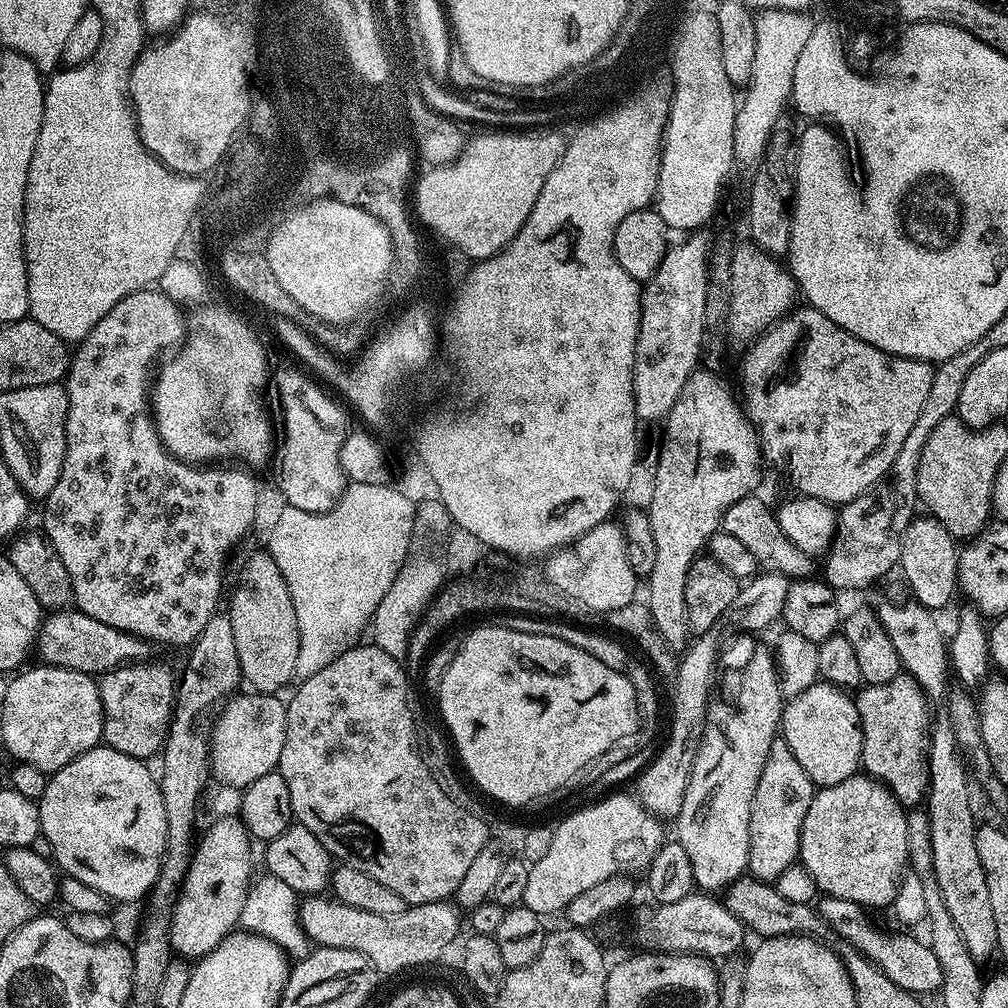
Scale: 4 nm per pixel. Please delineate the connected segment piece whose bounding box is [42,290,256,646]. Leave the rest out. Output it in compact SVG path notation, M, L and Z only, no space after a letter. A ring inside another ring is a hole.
M141 290L131 292L122 298L108 313L106 318L90 330L90 334L79 341L80 348L71 353L66 373L68 389L68 417L66 418L66 454L62 462L62 474L58 474L58 482L54 490L43 501L44 529L43 535L50 541L50 546L62 558L62 566L66 566L66 574L70 574L72 583L72 600L75 607L85 612L98 622L106 622L106 626L114 626L120 632L128 632L145 642L157 640L160 644L191 645L202 634L202 626L217 615L216 603L220 600L220 587L224 584L224 563L232 552L232 547L247 534L256 520L256 484L242 472L199 472L199 467L191 463L181 463L168 451L156 433L153 415L150 411L150 381L148 367L152 359L160 352L163 344L183 341L186 336L186 322L180 318L181 305L175 304L170 297L159 290Z

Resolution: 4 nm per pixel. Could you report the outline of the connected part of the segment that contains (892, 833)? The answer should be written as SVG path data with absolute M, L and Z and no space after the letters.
M857 774L829 788L819 789L806 810L800 835L799 863L814 878L817 889L824 896L846 898L865 910L892 906L899 894L900 883L905 879L904 867L908 864L908 816L905 805L896 795L867 774Z

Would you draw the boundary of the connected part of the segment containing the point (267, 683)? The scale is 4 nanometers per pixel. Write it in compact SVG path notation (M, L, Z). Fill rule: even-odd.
M266 550L256 552L240 568L240 577L236 580L236 589L232 592L232 601L226 608L226 615L230 618L230 626L234 626L234 650L238 650L238 662L240 663L240 674L245 685L249 684L249 689L260 694L276 694L288 684L288 679L296 676L296 663L298 662L298 646L300 645L300 631L298 630L298 618L294 614L294 602L290 590L286 586L286 578L282 578L282 570L278 570L278 562Z

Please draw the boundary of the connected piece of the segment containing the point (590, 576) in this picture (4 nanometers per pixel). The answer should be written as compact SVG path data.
M605 522L594 526L571 546L553 551L547 557L547 583L553 584L560 592L579 600L585 609L601 614L618 610L637 599L638 577L628 557L628 542L624 538L623 527L619 523Z

